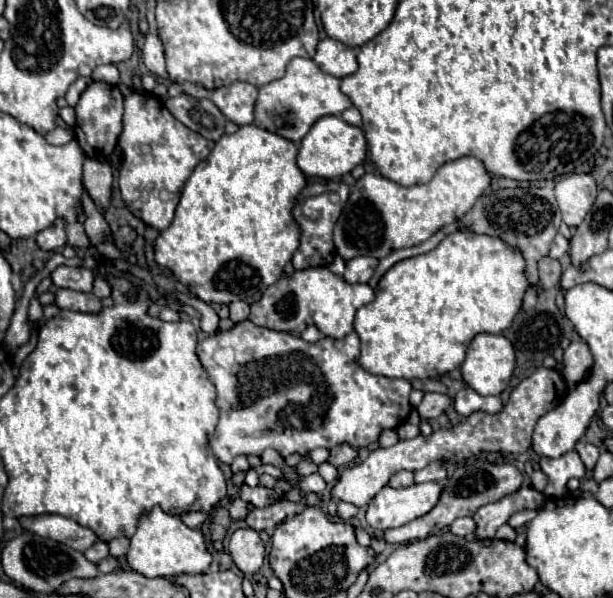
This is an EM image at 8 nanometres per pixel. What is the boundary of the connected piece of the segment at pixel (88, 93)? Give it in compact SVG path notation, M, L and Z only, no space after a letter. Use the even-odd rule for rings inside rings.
M91 82L77 106L77 122L75 122L75 138L79 142L79 146L85 150L85 154L89 158L105 158L113 152L113 148L117 146L117 138L121 134L121 116L123 116L123 94L119 92L117 86L107 84L107 82ZM85 136L85 142L83 142Z

